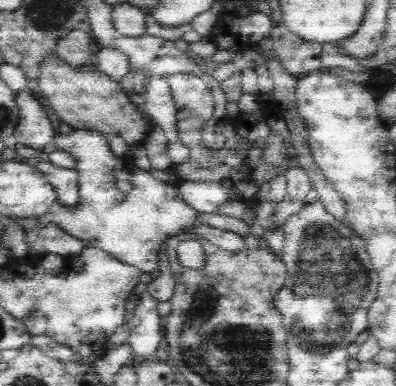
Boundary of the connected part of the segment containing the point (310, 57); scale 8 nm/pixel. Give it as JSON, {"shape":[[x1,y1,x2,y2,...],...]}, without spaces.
{"shape":[[281,22,279,26,273,24,271,36,273,46,275,46,275,54,277,58,283,62,283,68,291,74,291,76,299,76,299,74,317,74,319,66,321,66,321,44,315,42,305,42,303,38,299,38,297,34,289,32,287,26]]}

